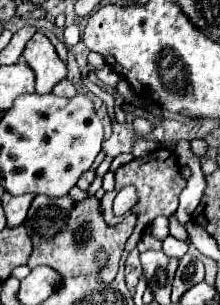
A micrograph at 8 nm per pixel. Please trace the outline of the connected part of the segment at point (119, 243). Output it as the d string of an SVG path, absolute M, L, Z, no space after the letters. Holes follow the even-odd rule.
M69 194L61 198L53 196L37 196L29 208L25 218L25 228L33 240L33 254L29 258L29 268L47 264L55 268L63 276L79 276L93 274L103 282L111 282L119 268L119 258L125 248L125 240L131 236L137 224L137 214L131 212L123 218L121 224L109 226L99 212L99 200L95 196L87 196L81 202L75 202ZM103 250L107 254L107 262L101 266L97 262L97 252Z

